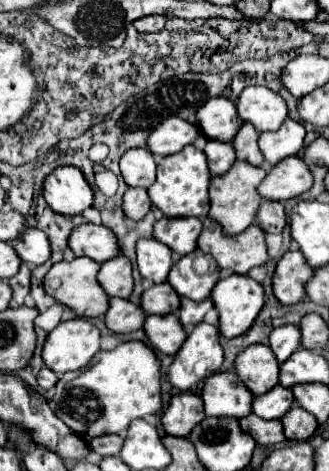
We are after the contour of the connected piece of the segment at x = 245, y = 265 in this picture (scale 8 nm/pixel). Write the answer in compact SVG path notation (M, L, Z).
M209 217L203 219L203 231L199 237L199 249L203 253L213 255L219 269L227 269L231 273L247 273L257 265L267 263L267 247L265 247L265 233L251 225L245 233L237 237L225 237L221 225L211 221Z

